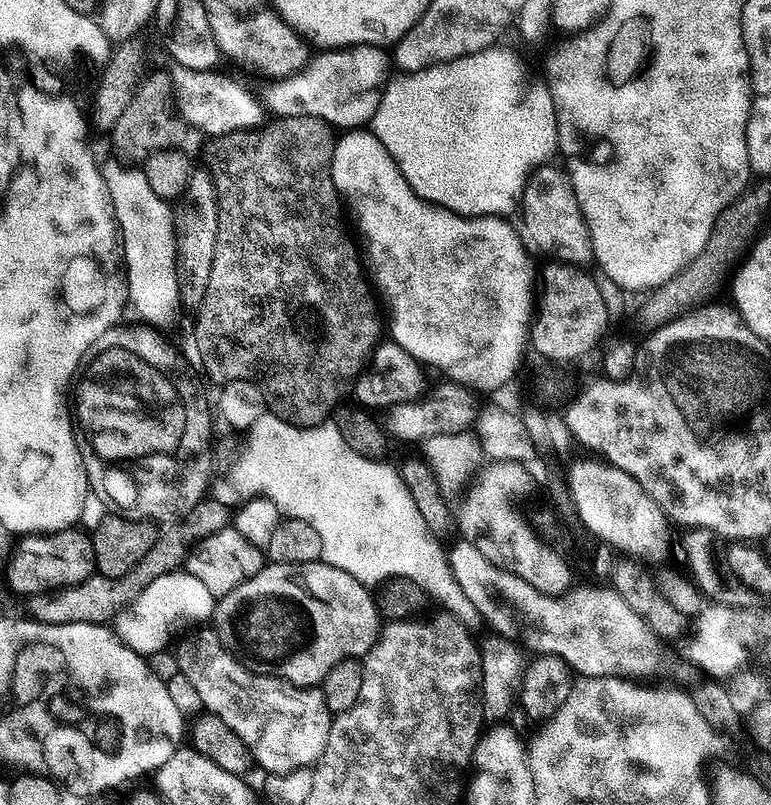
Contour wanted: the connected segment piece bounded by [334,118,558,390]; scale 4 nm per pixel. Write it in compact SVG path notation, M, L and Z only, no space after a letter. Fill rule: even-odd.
M372 118L348 122L343 127L334 136L336 175L342 181L351 203L353 205L356 203L360 207L361 213L359 212L359 215L362 217L362 228L366 233L366 260L370 265L375 287L378 292L378 287L380 287L385 302L392 307L392 312L396 315L394 327L399 347L405 353L419 356L427 364L434 366L440 376L443 376L451 384L460 384L471 390L496 388L504 380L510 379L514 369L533 355L534 341L540 334L544 306L540 302L528 304L528 300L547 299L552 289L558 284L558 276L552 271L548 255L538 247L535 239L529 235L519 207L511 204L487 204L485 208L477 212L470 210L456 212L456 208L448 208L448 204L436 204L436 200L428 200L428 196L424 196L424 192L416 192L416 188L412 188L412 180L408 180L408 176L404 176L404 172L400 172L400 164L396 164L396 156L392 156L392 152L388 152L388 144L384 144L384 136L380 136L380 128L372 128Z

